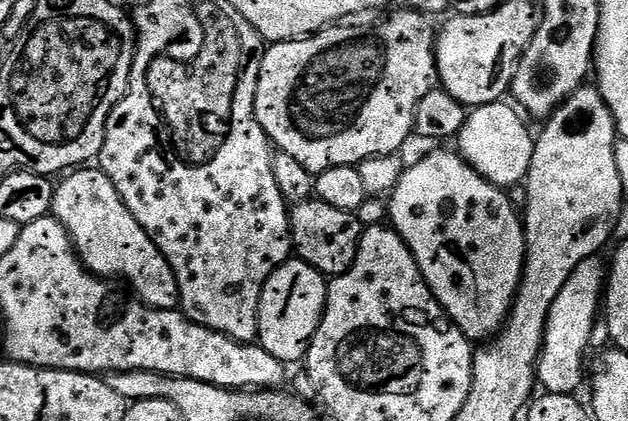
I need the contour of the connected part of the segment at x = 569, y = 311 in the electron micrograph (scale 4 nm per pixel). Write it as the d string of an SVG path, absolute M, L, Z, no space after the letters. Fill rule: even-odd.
M599 257L587 258L574 270L562 292L554 299L550 316L544 329L544 347L540 350L540 361L536 364L536 380L541 391L549 394L571 394L582 382L582 358L588 344L596 352L609 345L608 325L598 321L604 290L604 267ZM597 322L597 326L595 326Z

